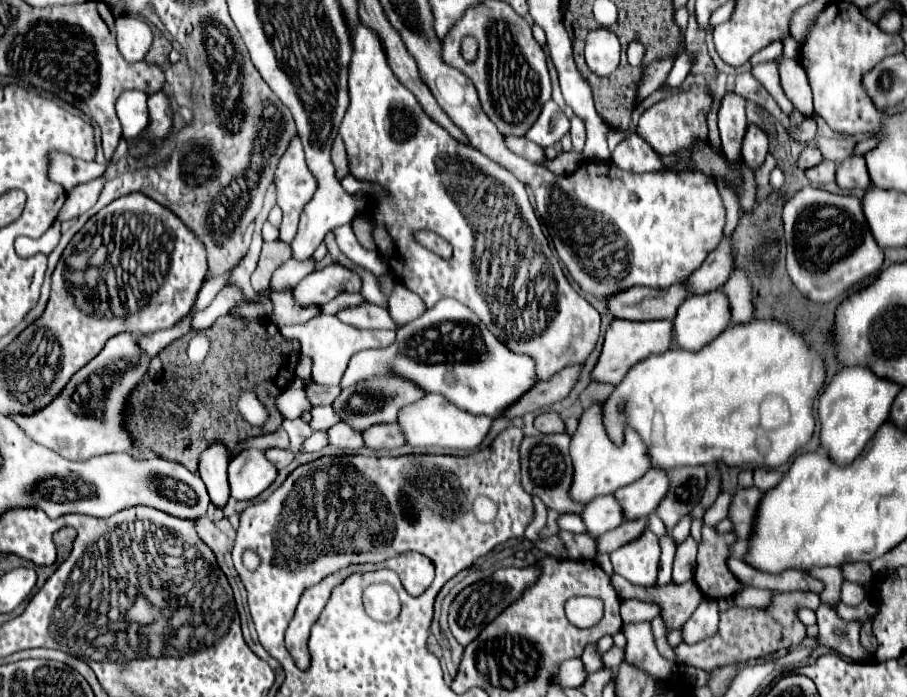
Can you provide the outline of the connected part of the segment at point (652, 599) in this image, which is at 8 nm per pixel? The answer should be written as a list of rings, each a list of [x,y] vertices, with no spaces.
[[[614,573],[610,581],[620,599],[638,599],[658,605],[660,617],[668,631],[680,629],[704,599],[700,587],[696,587],[692,579],[680,585],[672,581],[664,587],[636,587]]]

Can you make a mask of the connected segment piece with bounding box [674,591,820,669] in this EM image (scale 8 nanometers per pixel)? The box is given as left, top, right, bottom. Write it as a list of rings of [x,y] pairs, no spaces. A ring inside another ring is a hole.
[[[772,591],[772,601],[766,609],[758,607],[730,607],[720,613],[720,631],[704,639],[696,645],[680,643],[674,647],[676,661],[680,665],[700,667],[700,669],[716,669],[730,663],[740,663],[748,659],[756,659],[762,655],[776,653],[778,649],[796,647],[806,637],[806,625],[798,619],[798,609],[818,609],[820,595],[810,591]]]

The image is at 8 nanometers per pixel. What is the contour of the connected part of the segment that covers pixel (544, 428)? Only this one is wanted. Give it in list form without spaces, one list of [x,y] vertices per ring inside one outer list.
[[[546,411],[546,413],[536,415],[534,427],[540,429],[542,433],[562,433],[564,431],[564,421],[558,417],[558,413]]]

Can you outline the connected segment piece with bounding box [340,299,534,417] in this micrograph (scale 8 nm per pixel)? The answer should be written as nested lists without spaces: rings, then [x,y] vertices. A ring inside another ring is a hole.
[[[442,299],[418,319],[398,327],[396,339],[388,347],[356,353],[348,363],[340,387],[348,389],[380,375],[412,379],[424,393],[440,393],[464,411],[498,417],[534,385],[534,361],[502,345],[468,307],[454,299]]]

